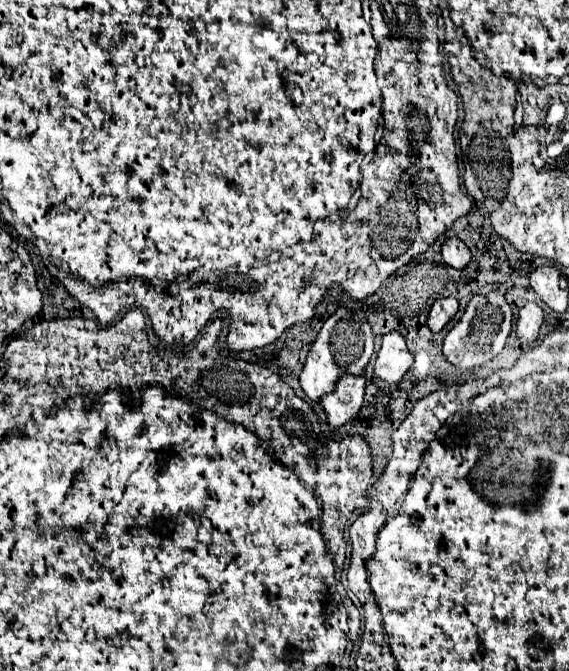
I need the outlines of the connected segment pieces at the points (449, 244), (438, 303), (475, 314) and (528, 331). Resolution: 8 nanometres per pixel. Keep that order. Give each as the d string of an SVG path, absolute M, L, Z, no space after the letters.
M451 236L443 242L441 246L441 254L443 254L443 260L445 264L453 266L453 268L465 268L471 260L471 252L469 248L461 242L461 238L457 236Z
M439 298L439 300L435 300L435 304L431 306L429 316L427 316L427 326L433 332L443 330L447 326L447 322L455 316L457 308L459 308L457 298Z
M491 288L487 292L475 294L465 306L461 320L455 322L455 326L445 336L443 354L447 356L451 364L461 366L461 368L471 370L471 368L483 366L485 362L489 362L503 350L505 340L511 332L511 324L513 324L513 310L499 288Z
M527 302L521 310L519 310L519 318L517 318L517 336L523 342L533 342L539 338L539 330L543 324L543 308L535 302Z

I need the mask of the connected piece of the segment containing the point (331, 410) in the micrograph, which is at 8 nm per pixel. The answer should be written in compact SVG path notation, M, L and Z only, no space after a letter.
M343 374L335 382L335 390L321 398L321 406L327 412L327 422L331 430L343 426L345 422L357 418L365 392L365 374Z

